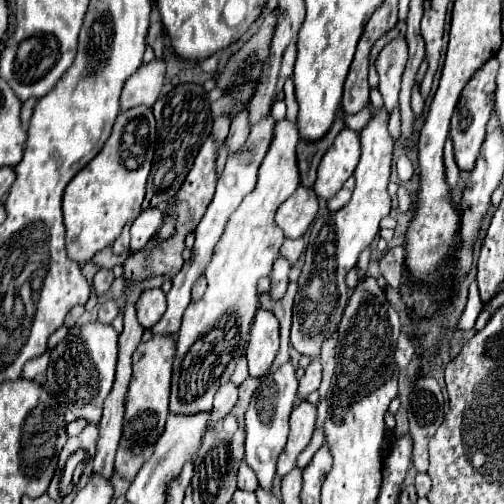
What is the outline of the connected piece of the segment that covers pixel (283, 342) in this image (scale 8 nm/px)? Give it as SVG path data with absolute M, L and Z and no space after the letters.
M290 283L286 295L284 295L280 301L272 301L272 299L266 301L266 307L268 307L272 313L276 313L276 317L278 317L278 321L280 321L280 351L278 351L278 355L276 355L276 359L274 359L272 367L270 367L270 371L268 371L264 377L268 377L270 373L274 373L280 365L284 365L284 363L290 359L290 330L296 285L298 285L298 283Z

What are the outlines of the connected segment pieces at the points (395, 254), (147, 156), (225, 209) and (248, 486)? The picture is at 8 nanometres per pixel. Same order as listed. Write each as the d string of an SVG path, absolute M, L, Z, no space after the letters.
M392 247L380 259L380 273L392 289L400 287L404 271L404 247Z
M132 107L128 111L122 111L116 117L112 135L108 137L102 151L68 183L62 199L62 213L64 213L64 225L66 225L66 249L68 257L78 263L88 263L98 251L104 247L110 247L114 239L120 235L124 223L128 219L136 219L140 215L140 205L146 191L146 179L150 173L150 161L152 153L148 153L148 141L152 137L154 129L152 121L152 109L150 107Z
M268 115L266 119L262 119L256 127L252 127L252 133L248 135L244 147L240 149L240 153L232 159L226 161L226 167L224 167L224 173L222 177L218 179L218 185L216 185L216 193L214 193L214 199L212 203L208 205L202 221L198 223L194 235L196 235L196 243L192 247L192 257L190 261L184 263L184 267L180 269L180 273L176 277L172 277L172 289L170 293L166 295L168 297L168 309L164 313L164 317L152 327L152 333L172 333L176 335L178 329L180 329L180 321L182 321L182 313L184 309L190 305L190 289L192 285L196 283L196 279L200 279L200 275L204 275L204 271L208 269L210 261L212 261L212 253L218 245L218 241L222 239L224 235L224 227L230 219L230 215L236 211L236 207L242 203L244 195L248 195L254 185L256 185L256 173L258 173L258 167L260 167L260 161L264 159L266 151L268 151L268 145L270 145L270 139L272 139L272 127L274 127L274 119Z
M242 463L240 471L238 471L238 489L244 489L244 491L256 491L258 489L256 475L252 473L252 469L246 463Z

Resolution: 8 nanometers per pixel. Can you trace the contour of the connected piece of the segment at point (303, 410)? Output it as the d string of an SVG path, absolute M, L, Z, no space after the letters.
M306 399L300 401L290 415L290 435L288 443L284 447L284 453L278 457L278 475L284 477L296 467L298 455L308 447L312 433L314 433L314 423L316 423L316 407L308 403Z

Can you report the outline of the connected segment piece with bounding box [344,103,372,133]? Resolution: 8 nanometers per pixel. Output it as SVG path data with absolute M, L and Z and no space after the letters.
M369 103L359 113L355 114L354 117L347 117L347 114L345 113L344 115L345 127L350 128L359 133L371 118L371 110L372 107L371 104Z

